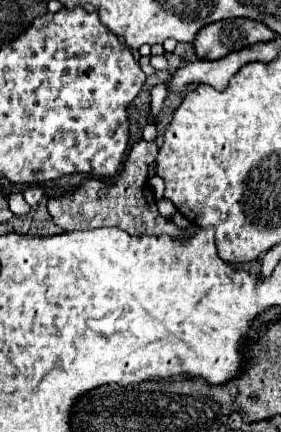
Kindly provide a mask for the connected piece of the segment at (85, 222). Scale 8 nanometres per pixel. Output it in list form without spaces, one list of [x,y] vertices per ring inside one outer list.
[[[139,141],[133,145],[127,155],[121,171],[111,179],[89,179],[71,195],[49,199],[49,213],[53,223],[63,231],[77,229],[97,229],[97,227],[119,227],[129,235],[169,235],[173,239],[189,239],[195,235],[195,227],[177,227],[171,219],[165,219],[157,213],[157,203],[153,189],[147,187],[147,165],[153,163],[151,143]]]

